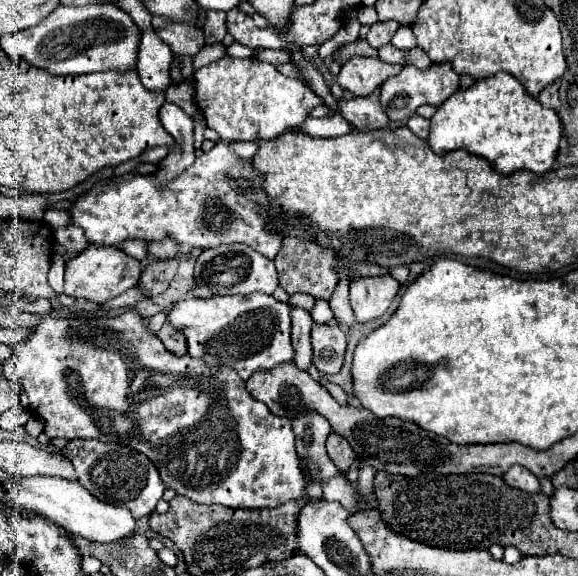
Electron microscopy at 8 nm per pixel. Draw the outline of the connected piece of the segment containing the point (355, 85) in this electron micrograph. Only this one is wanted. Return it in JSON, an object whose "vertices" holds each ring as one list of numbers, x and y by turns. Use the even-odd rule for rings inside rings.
{"vertices":[[354,56,346,64,342,64,336,80,344,90,350,90,356,96,370,96,376,88,380,88,400,70,402,64,384,64,376,58]]}

